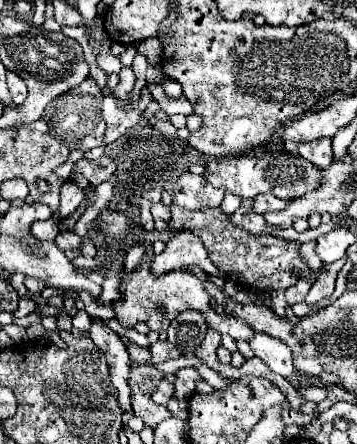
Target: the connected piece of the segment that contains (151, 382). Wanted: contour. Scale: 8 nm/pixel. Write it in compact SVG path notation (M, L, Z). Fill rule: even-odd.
M131 366L131 406L133 414L141 416L145 426L155 428L159 422L167 420L171 412L167 406L159 406L151 400L151 390L161 382L163 374L153 366Z

